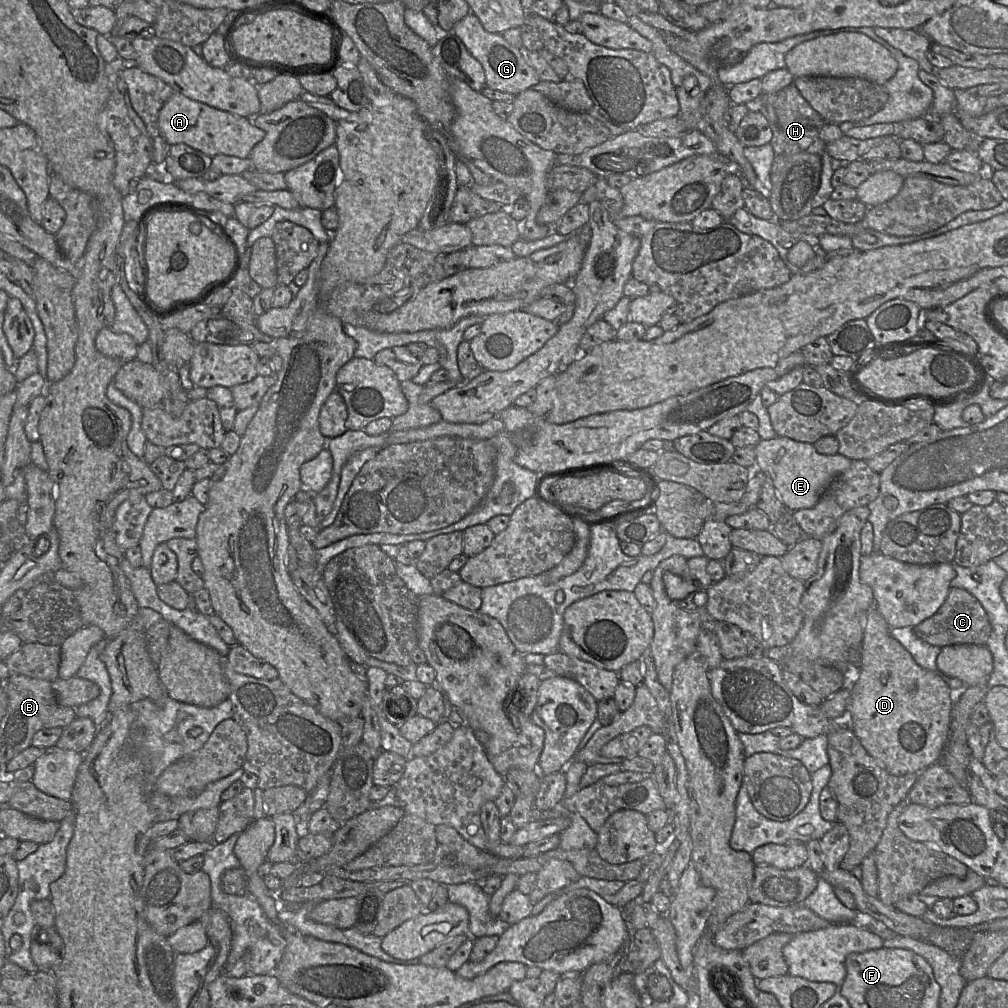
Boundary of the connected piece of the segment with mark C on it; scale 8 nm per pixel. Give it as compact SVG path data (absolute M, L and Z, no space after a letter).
M950 587L945 601L934 615L912 629L921 640L941 648L957 644L985 646L991 633L991 625L981 603L968 591L956 587Z

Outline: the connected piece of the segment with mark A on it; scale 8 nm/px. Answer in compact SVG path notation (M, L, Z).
M176 91L161 108L157 130L153 131L158 132L170 145L184 143L211 157L224 154L248 158L255 145L265 137L265 132L256 127L252 119L216 109Z

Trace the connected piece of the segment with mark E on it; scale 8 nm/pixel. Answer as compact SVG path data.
M783 436L761 439L755 446L755 451L756 467L771 479L781 501L792 511L815 506L829 484L846 471L852 462L838 453L820 454L812 443L799 442Z

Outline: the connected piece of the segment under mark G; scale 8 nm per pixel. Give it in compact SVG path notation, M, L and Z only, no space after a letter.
M473 13L468 14L453 26L452 32L461 39L471 55L483 66L486 87L518 95L533 88L541 81L536 70L528 63L525 55L507 42L501 34L486 31L478 17Z

